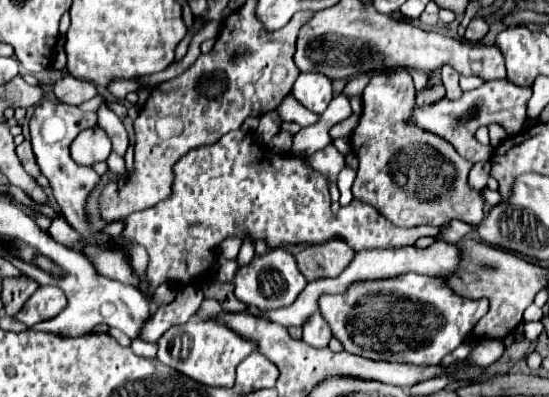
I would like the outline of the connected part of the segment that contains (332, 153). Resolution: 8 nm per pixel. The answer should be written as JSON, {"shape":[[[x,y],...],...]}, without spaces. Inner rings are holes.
{"shape":[[[334,145],[324,147],[322,151],[316,151],[310,159],[308,159],[310,167],[316,171],[322,171],[330,177],[330,195],[332,195],[332,203],[338,203],[338,187],[336,187],[336,177],[340,173],[340,169],[344,167],[344,155],[338,153],[338,149]]]}

